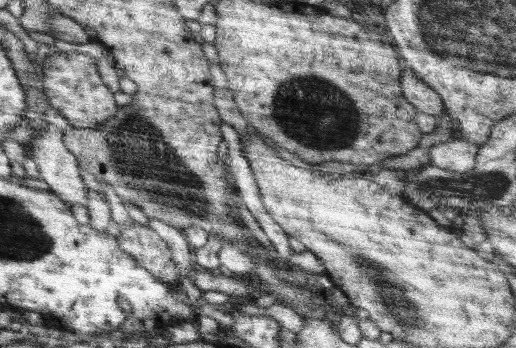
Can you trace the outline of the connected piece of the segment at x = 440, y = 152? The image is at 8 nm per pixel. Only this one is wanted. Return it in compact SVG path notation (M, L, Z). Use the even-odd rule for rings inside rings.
M452 138L433 146L430 150L430 164L441 169L465 172L475 169L478 145L465 138Z

